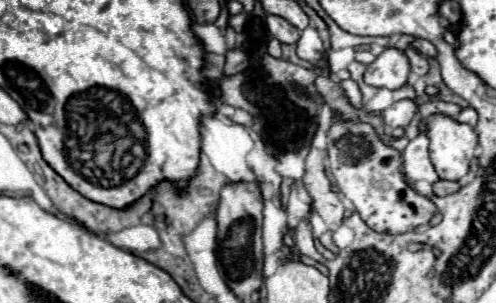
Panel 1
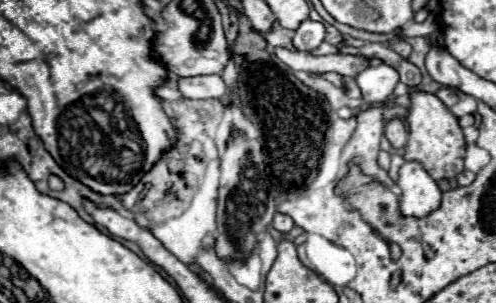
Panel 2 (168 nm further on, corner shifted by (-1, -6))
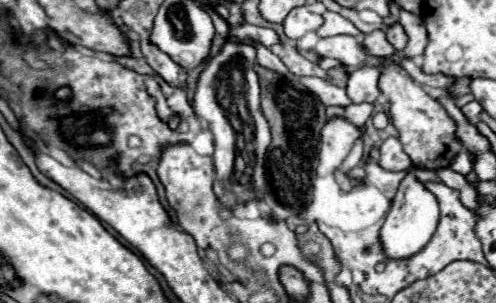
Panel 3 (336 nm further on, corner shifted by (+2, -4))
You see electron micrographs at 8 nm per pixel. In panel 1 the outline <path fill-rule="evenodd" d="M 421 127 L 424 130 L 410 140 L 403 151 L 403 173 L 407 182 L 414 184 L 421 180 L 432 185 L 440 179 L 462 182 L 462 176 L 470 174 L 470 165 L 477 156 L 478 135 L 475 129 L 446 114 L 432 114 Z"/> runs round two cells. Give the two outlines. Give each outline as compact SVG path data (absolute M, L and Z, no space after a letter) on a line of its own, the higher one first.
M432 114L421 127L429 138L429 158L439 178L462 182L462 176L470 174L470 165L477 156L478 135L475 129L446 114Z
M424 130L408 142L403 152L403 173L409 184L421 180L434 185L440 180L429 158L429 138Z

